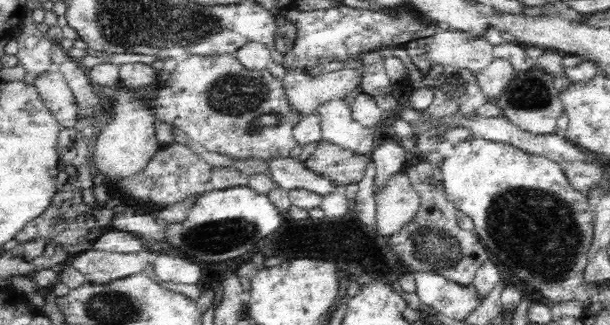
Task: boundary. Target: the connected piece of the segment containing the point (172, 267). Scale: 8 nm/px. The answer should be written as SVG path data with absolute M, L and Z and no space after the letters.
M159 254L155 258L155 274L157 279L169 284L194 284L199 283L202 270L199 264L193 264L191 260L179 258L179 256L169 256L169 254Z

